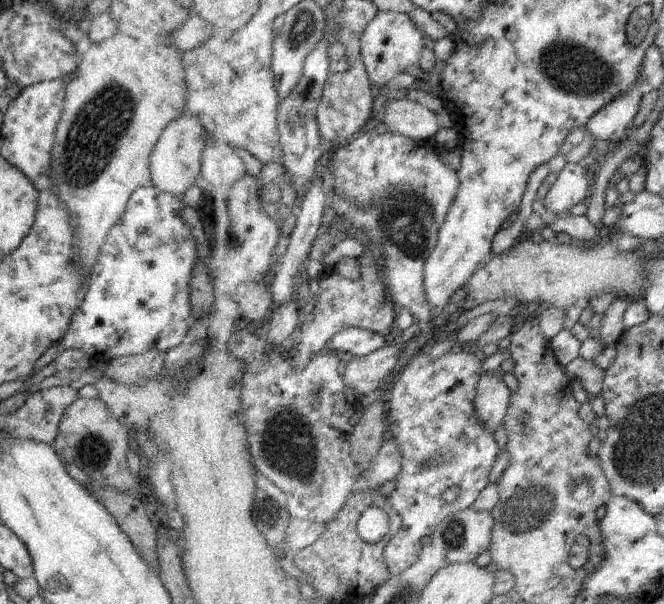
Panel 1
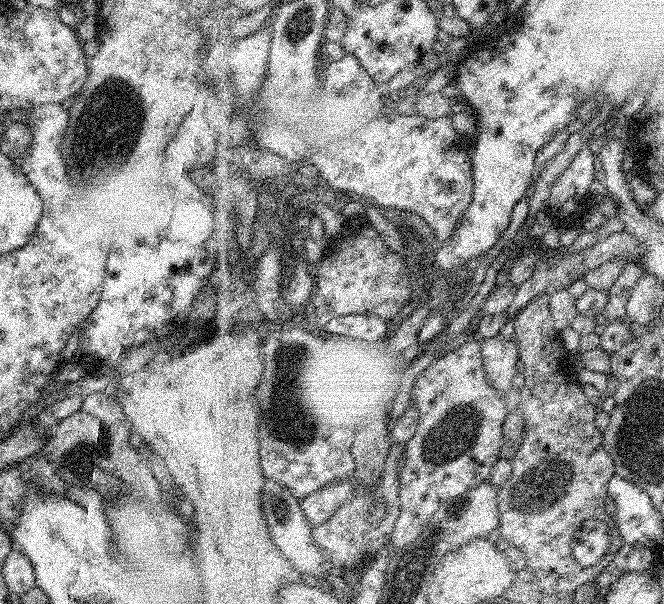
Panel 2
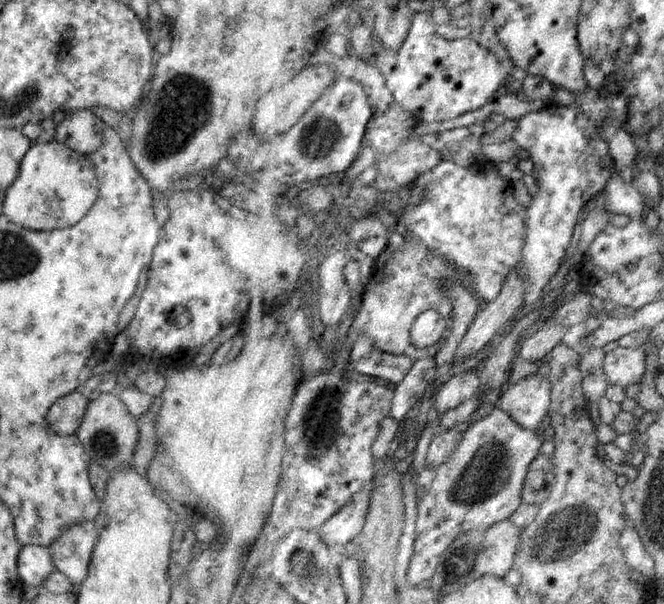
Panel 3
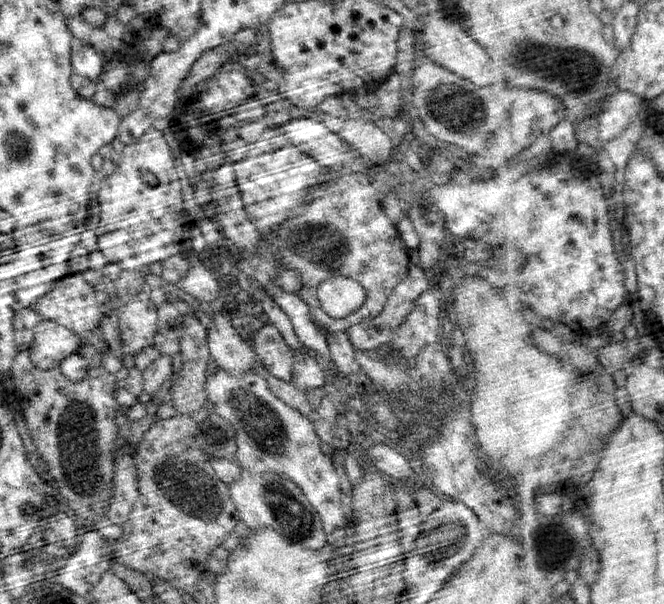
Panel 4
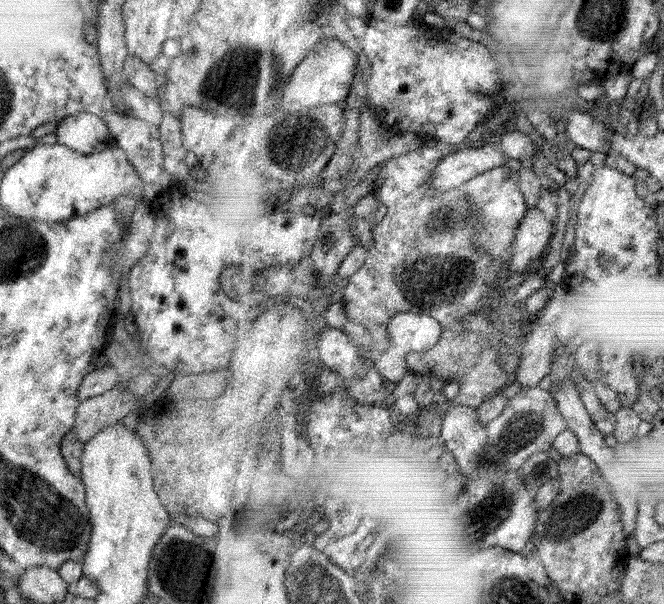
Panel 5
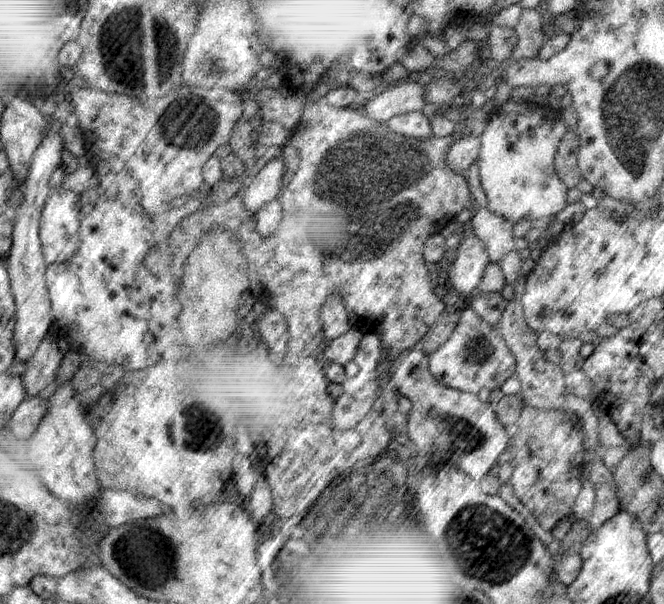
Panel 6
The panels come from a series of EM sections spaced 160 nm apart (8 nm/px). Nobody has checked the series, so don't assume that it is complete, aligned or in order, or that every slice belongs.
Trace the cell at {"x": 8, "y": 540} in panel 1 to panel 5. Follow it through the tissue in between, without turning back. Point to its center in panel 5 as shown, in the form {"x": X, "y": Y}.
{"x": 37, "y": 585}

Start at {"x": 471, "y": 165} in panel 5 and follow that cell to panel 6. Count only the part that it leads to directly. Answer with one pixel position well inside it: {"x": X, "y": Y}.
{"x": 410, "y": 96}

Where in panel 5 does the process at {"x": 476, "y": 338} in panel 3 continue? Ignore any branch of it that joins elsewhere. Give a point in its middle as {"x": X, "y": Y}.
{"x": 535, "y": 233}

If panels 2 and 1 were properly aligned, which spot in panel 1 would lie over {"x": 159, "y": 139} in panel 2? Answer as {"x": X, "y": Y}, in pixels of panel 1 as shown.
{"x": 162, "y": 127}

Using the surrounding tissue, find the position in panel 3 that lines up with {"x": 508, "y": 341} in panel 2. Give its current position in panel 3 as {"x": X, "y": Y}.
{"x": 532, "y": 398}

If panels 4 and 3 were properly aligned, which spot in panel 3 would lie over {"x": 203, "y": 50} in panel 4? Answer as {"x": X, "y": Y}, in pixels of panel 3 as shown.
{"x": 570, "y": 89}

